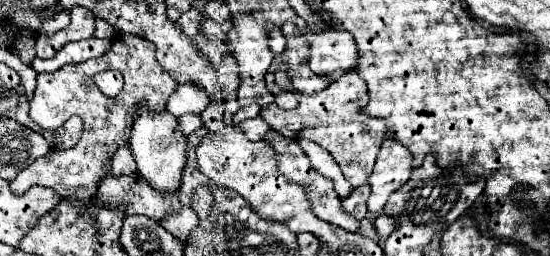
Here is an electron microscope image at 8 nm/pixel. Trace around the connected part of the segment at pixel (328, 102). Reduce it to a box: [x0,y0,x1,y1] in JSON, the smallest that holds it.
[261,73,387,187]

